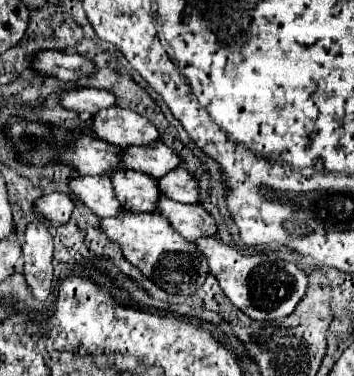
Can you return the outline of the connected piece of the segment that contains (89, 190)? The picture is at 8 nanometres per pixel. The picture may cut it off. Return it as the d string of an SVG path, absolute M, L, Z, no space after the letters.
M77 175L69 179L69 189L85 207L89 207L99 217L111 217L121 209L115 193L111 193L111 181L107 179L107 175Z

